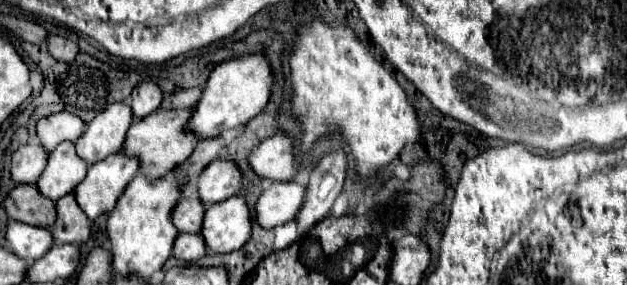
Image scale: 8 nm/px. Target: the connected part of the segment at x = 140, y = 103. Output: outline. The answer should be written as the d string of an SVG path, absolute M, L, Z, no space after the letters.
M143 81L139 83L133 93L131 93L131 111L133 111L133 117L135 119L143 119L145 115L151 115L153 111L159 109L161 105L161 99L163 99L163 93L161 89L151 83L151 81Z

